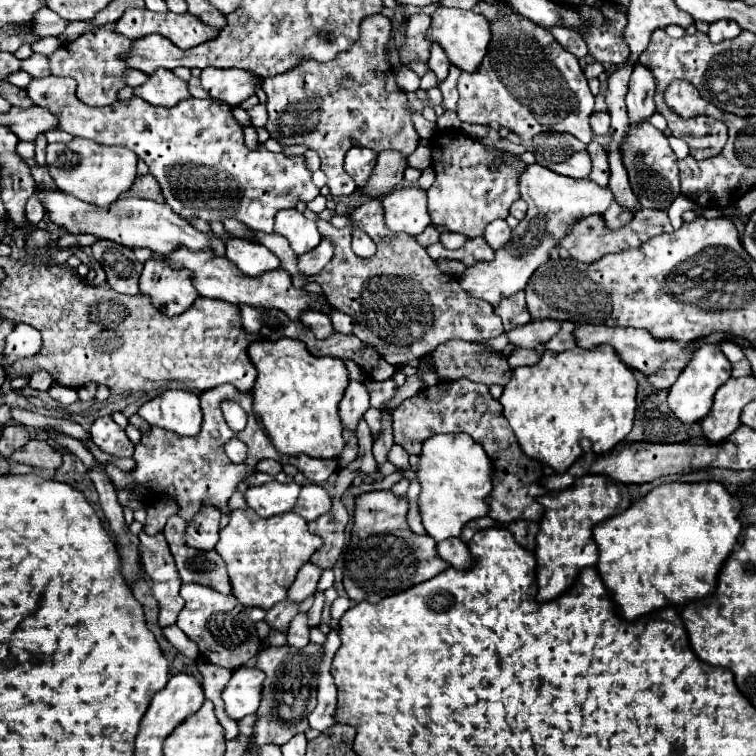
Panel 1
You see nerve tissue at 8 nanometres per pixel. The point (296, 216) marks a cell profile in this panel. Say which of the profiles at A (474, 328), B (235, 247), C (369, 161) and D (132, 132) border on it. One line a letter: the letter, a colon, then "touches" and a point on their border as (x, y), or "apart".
A: touches (287, 241)
B: apart
C: apart
D: touches (276, 213)

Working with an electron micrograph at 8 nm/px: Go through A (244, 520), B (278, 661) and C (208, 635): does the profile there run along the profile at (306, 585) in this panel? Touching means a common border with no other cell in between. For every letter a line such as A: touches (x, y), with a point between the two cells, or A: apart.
A: touches (295, 577)
B: apart
C: apart

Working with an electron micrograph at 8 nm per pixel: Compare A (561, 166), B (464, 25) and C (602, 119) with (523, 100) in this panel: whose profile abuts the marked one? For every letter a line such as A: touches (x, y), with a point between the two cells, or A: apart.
A: touches (560, 132)
B: touches (485, 52)
C: touches (590, 125)

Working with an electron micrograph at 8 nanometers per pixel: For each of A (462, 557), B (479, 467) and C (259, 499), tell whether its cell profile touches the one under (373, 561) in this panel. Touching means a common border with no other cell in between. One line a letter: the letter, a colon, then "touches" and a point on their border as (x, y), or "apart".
A: touches (440, 556)
B: touches (431, 537)
C: apart

